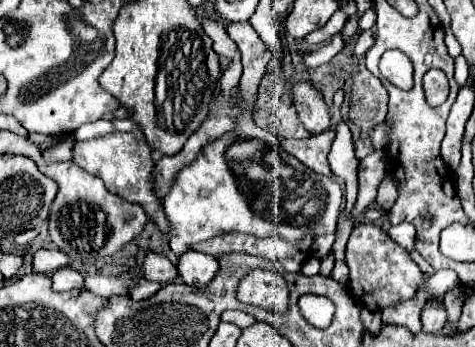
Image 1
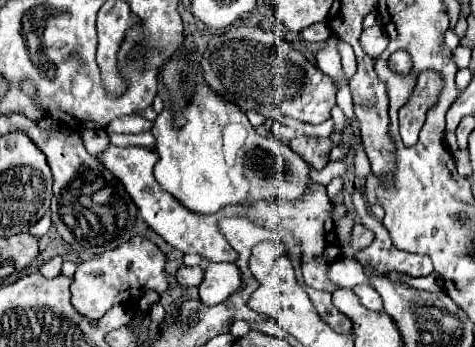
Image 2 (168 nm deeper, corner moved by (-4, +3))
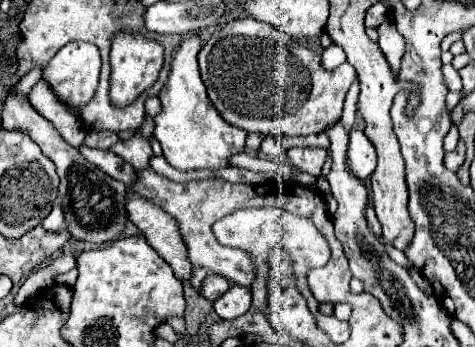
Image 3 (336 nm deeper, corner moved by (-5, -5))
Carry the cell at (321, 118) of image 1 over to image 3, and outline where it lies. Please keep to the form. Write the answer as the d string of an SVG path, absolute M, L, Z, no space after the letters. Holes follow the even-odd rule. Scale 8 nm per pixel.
M238 18L216 30L198 54L198 68L208 88L208 98L222 118L238 128L266 136L324 132L340 120L346 92L358 76L348 62L332 72L324 70L318 54L254 18Z

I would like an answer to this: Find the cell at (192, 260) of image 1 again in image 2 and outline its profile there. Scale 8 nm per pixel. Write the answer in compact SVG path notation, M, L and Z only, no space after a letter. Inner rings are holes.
M211 262L205 268L205 278L199 286L201 302L213 306L225 302L229 296L237 294L243 288L241 272L235 264L215 264Z

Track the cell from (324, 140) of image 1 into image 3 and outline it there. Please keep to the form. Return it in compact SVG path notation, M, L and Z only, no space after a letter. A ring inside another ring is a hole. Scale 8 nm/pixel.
M290 148L288 158L302 172L308 172L314 178L318 178L326 160L326 150L324 148Z

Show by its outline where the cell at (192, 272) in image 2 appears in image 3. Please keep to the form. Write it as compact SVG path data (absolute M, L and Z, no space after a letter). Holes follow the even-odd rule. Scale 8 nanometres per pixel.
M210 274L210 276L206 276L206 278L204 278L202 288L200 288L200 294L202 294L206 300L214 302L222 292L226 292L226 288L228 288L228 286L230 286L230 282L228 282L226 278L216 276L216 274Z

